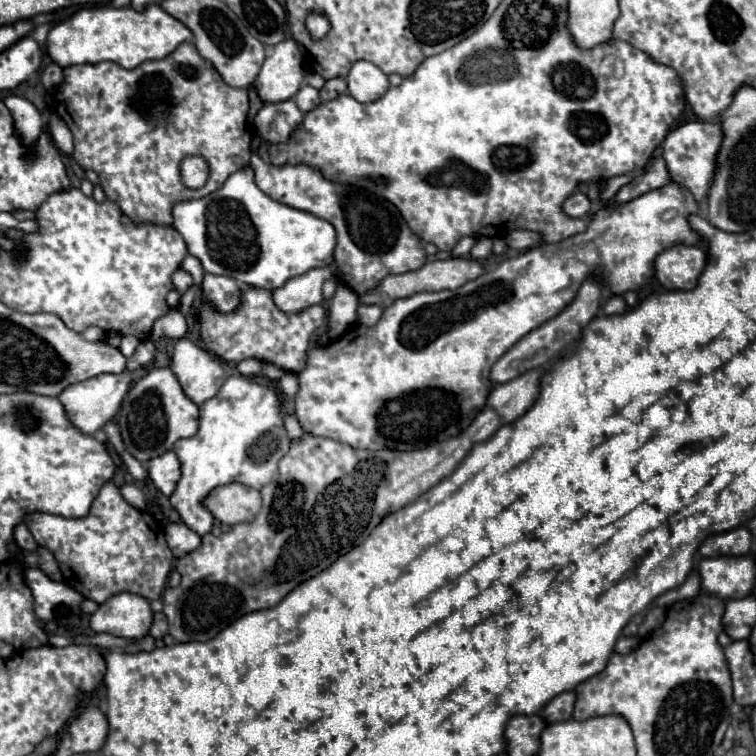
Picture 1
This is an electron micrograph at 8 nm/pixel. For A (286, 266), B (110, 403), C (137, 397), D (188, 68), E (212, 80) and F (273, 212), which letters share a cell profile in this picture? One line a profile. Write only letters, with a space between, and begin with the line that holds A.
A F
B
C
D E

